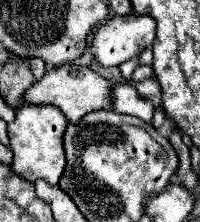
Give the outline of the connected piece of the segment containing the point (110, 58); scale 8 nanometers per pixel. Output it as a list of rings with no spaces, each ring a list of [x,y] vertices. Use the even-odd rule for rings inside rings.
[[[115,16],[101,26],[91,42],[93,58],[109,68],[141,54],[155,40],[155,20],[151,16]]]

